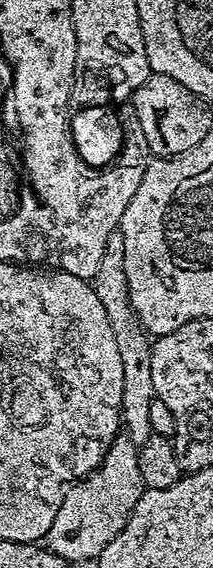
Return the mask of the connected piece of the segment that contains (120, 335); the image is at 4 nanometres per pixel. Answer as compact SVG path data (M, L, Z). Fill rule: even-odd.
M116 231L109 235L109 243L105 247L105 259L101 259L101 267L97 267L97 275L93 278L97 291L97 299L105 306L105 315L109 315L109 327L113 327L113 339L117 339L117 352L121 354L121 425L125 435L133 439L135 445L144 445L151 438L151 404L157 398L153 391L153 359L151 358L152 338L133 311L133 303L129 299L129 279L125 279L125 239Z

